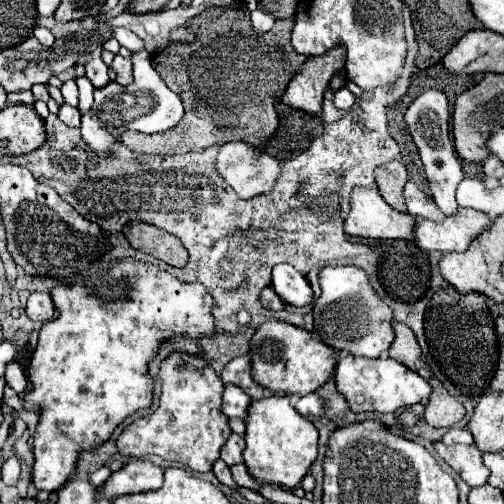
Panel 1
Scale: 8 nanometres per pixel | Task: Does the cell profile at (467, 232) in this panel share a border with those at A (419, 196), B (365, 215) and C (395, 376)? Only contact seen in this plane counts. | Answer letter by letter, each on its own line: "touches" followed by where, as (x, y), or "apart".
A: touches (432, 220)
B: touches (414, 229)
C: apart

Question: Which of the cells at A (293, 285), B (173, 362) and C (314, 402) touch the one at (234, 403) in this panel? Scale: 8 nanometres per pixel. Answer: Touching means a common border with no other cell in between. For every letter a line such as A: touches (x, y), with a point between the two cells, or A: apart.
A: apart
B: touches (221, 403)
C: apart

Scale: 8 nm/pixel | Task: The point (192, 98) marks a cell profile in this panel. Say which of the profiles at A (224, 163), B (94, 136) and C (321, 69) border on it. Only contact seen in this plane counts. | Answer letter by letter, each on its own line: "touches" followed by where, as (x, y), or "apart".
A: touches (244, 141)
B: touches (173, 92)
C: touches (291, 78)

